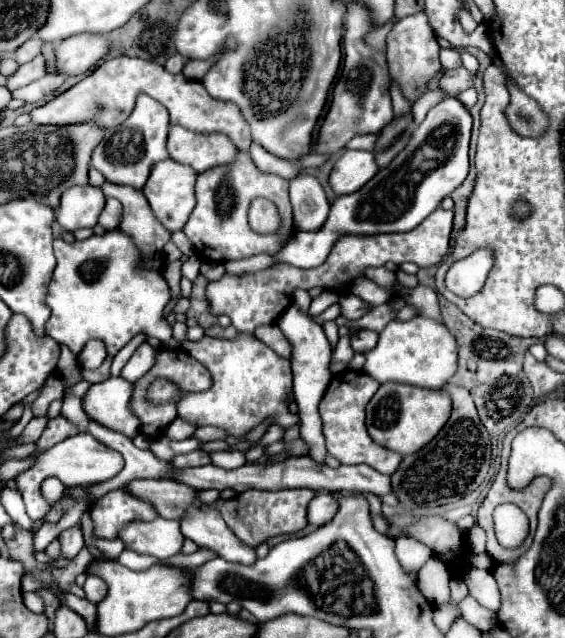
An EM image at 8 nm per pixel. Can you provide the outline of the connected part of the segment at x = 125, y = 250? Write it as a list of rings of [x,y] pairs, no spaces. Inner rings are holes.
[[[111,230],[103,236],[91,236],[89,240],[73,244],[55,240],[53,248],[57,266],[45,298],[51,308],[45,334],[65,344],[73,354],[79,354],[87,340],[97,338],[105,342],[111,356],[139,332],[159,338],[161,342],[171,340],[171,326],[163,318],[163,308],[171,300],[167,281],[157,270],[135,268],[135,246],[127,234]]]

